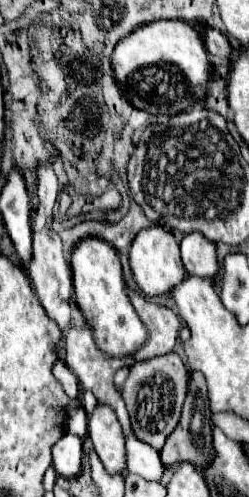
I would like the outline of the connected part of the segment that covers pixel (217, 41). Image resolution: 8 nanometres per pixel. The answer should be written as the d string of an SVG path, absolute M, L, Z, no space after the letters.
M205 30L205 46L209 50L209 54L213 56L211 58L211 64L227 64L231 60L231 46L229 46L229 40L227 36L223 36L219 30Z

